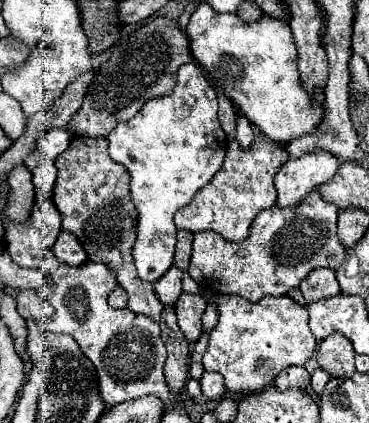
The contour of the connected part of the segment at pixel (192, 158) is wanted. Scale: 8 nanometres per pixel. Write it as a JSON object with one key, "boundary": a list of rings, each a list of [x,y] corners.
{"boundary":[[[196,63],[182,65],[178,71],[176,87],[170,95],[148,101],[130,121],[118,123],[108,135],[108,153],[114,161],[122,163],[130,171],[130,191],[132,201],[138,209],[138,229],[136,229],[136,245],[134,245],[134,263],[138,269],[138,277],[154,283],[160,279],[174,263],[174,245],[176,245],[176,225],[174,213],[190,203],[198,189],[202,189],[214,173],[222,167],[224,149],[228,147],[228,139],[218,123],[218,97],[210,83],[204,79]]]}

